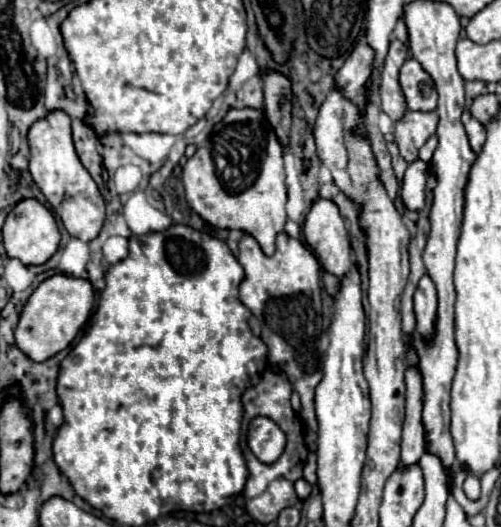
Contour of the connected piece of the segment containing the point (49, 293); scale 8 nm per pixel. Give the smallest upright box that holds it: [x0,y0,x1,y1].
[17,274,95,362]

